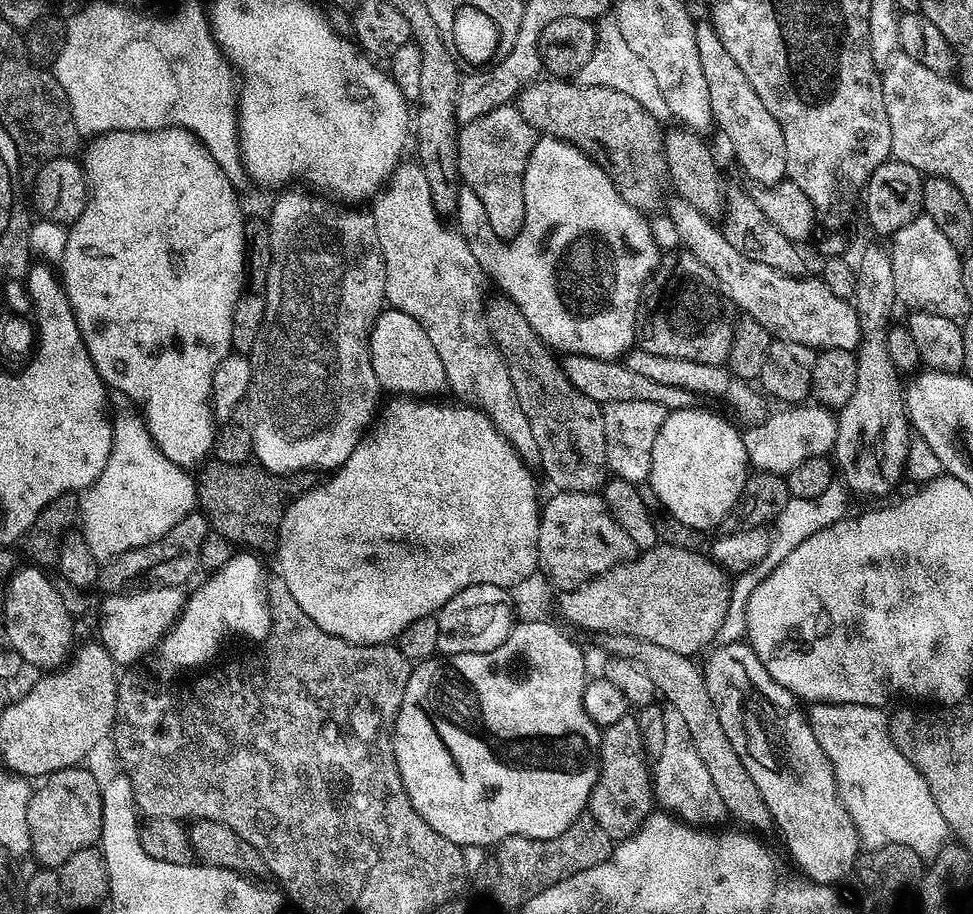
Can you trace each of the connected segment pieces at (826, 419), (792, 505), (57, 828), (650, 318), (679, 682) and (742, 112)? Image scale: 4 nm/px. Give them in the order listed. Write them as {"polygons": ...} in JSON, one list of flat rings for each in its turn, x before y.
{"polygons":[[[815,402,803,406,784,406,781,412,773,411,761,424,749,427,743,433,749,465,757,472,773,472,784,476,806,458,828,456,835,449,838,434,838,416,828,406]],[[840,478,832,480,829,488,825,489,825,492,818,495,817,498,798,499,796,497,789,497,786,506,783,507,782,513,774,521,771,544,762,562,756,564,750,571,739,573,731,583,726,618,718,632,718,638,721,643,739,643,747,635,745,606,748,604,749,595,806,538,810,538,818,530,826,529,842,520,847,515,848,500,850,501,850,493,845,487,843,479]],[[88,766,63,768,57,772,51,772,43,781,41,788,33,791,29,802,28,822,29,834,32,839,31,855,36,855,44,866,59,866,65,864,74,853,83,848,91,848,100,839,102,830,102,787,101,781,96,781,94,773]],[[680,250,680,253,669,262,668,269,666,268,667,264,663,269,664,276,657,275,643,297,642,323,638,328,639,347,645,348,650,354,690,358,694,362,724,364,734,342,734,330,738,319,737,309,732,301,720,291,718,278,714,278,714,274,705,264,698,262,693,252]],[[621,632,608,634,603,637,603,640,609,657,617,656,635,660,644,669,645,674,656,681,657,691,662,696,665,695,671,707,678,710,685,719,686,726,689,727,690,738,693,739,694,746,697,747,698,754,701,755,702,762,705,763,706,770,709,771,710,778,717,787,718,796,722,798,725,811,750,827,747,829,759,832,758,830,769,827,772,824,772,815,769,814,769,808,761,796,761,791,754,785,754,780,750,778,749,772,742,765,742,760,738,758,734,746,730,745,726,730,722,729,717,707,710,698,701,667,698,664,696,666,689,656,680,655,662,646,654,646,654,642,646,642,630,634]],[[700,22,696,25,696,37,702,41,702,55,709,65,720,63,720,88,718,84,718,124,721,124,723,133,732,140,732,149,735,159,740,159,744,163,744,168,748,171,749,176,758,186,767,186,776,184,779,180,785,179,788,174,786,166,786,138,782,134,782,126,778,122,778,118,774,118,774,114,770,114,770,110,766,110,766,102,762,102,762,98,758,98,758,90,754,90,754,86,750,86,750,78,746,78,746,74,742,74,742,66,738,66,738,62,734,60,733,55,726,46,722,46,722,40,715,32,715,27,711,22]]]}

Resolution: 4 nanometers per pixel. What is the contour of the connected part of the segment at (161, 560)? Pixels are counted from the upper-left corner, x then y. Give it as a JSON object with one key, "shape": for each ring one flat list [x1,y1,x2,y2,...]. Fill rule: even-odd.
{"shape":[[194,510,190,514,186,514,186,518,182,518,182,522,170,526,170,530,166,530,166,534,162,534,162,538,156,543,135,548,122,553,121,556,114,556,111,560,103,561,100,564,98,588,101,588,101,593,104,594,123,592,147,581,144,579,155,568,160,568,160,579,158,580,161,585,167,588,183,586,182,584,186,583,196,571,201,571,202,546,209,535,208,517,204,515,203,511]]}

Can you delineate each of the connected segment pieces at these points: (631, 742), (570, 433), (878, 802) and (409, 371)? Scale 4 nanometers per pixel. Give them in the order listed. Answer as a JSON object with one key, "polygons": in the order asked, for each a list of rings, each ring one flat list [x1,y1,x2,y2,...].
{"polygons":[[[636,716,618,718,600,733,600,773,588,799,587,815,592,817,614,842,633,836,654,808,653,769,644,750]],[[503,294,495,295,489,295,486,300,488,328,492,331,492,340,504,355,510,380,514,382,514,394,534,430,539,464,544,466,553,489,599,493,610,476,603,407,570,382,557,353,544,343,534,326,526,322,526,314,518,310,514,301]],[[870,704,812,706,807,709,806,719,814,730,814,738,818,738,818,746,822,746,826,758,832,763,840,801,854,822,861,845,865,849,875,850,885,848,887,844,901,844,922,858,935,858,949,839,948,823,946,818,942,818,942,810,938,810,934,794,920,771,892,741,888,716,884,711,883,707]],[[388,306,372,323,372,332,368,336,368,349,372,355,372,365,381,389,388,394,403,394,408,398,432,398,435,392,445,391,448,378,442,366,442,358,438,358,438,350,434,350,434,342,402,310]]]}

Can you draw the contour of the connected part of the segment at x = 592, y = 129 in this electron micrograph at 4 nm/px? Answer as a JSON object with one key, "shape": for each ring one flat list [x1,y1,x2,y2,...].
{"shape":[[537,78,518,95,520,113,537,133,566,140,581,150,608,156,606,171,622,198,639,205,640,192,656,184,656,176,664,176,665,127,651,112,619,90,602,85,581,84,568,78]]}

